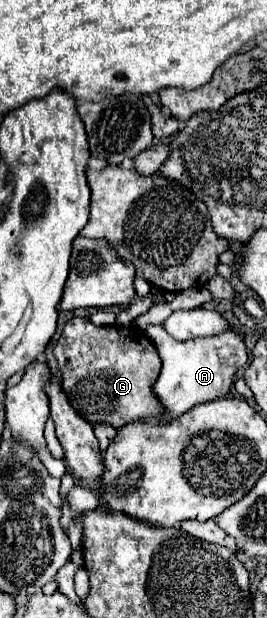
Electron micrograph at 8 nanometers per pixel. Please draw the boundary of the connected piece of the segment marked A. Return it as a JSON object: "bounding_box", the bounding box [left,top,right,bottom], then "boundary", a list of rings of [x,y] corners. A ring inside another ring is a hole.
{"bounding_box":[146,324,248,422],"boundary":[[[154,324],[146,328],[146,334],[162,358],[160,376],[152,386],[158,402],[164,408],[164,414],[158,418],[160,422],[174,420],[176,416],[188,412],[196,404],[204,404],[228,396],[238,370],[244,368],[248,362],[246,346],[238,330],[224,332],[220,336],[210,336],[210,338],[196,338],[188,342],[174,340],[164,330],[164,326],[154,326]]]}

